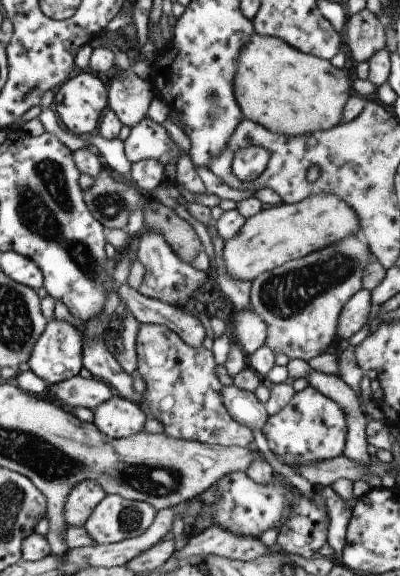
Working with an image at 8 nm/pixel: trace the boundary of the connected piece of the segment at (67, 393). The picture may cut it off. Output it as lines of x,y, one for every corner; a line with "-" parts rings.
78,374
60,383
49,385
46,397
50,397
54,402
60,401
62,405
66,405
66,410
74,407
88,407
94,410
100,403
112,397
110,386
105,381
86,379

